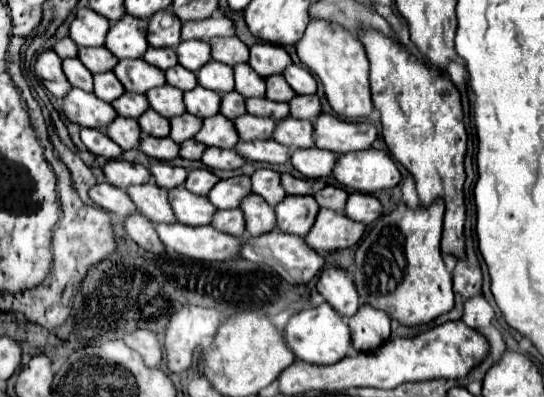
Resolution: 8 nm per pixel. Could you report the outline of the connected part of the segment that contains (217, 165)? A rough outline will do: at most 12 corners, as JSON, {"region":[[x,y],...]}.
{"region":[[207,148],[201,162],[211,170],[237,170],[235,150]]}

